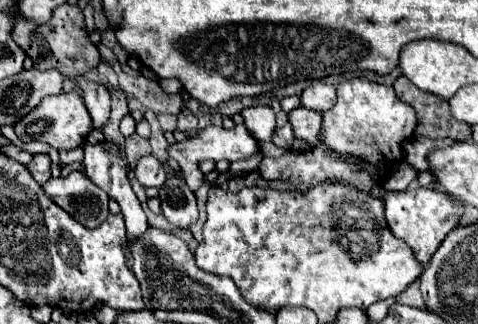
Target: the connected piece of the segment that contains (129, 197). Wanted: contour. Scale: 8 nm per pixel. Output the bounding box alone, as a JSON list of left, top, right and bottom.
[84,142,148,242]

